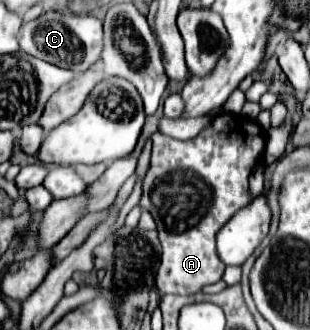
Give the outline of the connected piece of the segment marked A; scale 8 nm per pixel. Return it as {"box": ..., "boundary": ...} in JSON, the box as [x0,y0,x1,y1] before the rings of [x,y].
{"box":[140,113,266,295],"boundary":[[[220,113],[212,119],[208,127],[204,127],[194,139],[178,141],[164,133],[152,135],[152,161],[150,169],[142,181],[142,199],[140,207],[150,211],[158,225],[158,239],[162,245],[162,261],[156,275],[156,285],[160,295],[176,293],[176,295],[192,295],[198,293],[204,285],[216,283],[222,279],[224,263],[216,251],[216,233],[226,225],[226,221],[244,205],[252,201],[248,195],[248,177],[252,167],[256,167],[264,155],[266,139],[262,127],[244,117],[232,113]]]}

